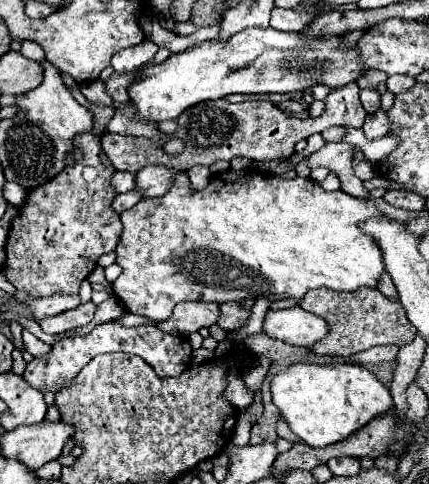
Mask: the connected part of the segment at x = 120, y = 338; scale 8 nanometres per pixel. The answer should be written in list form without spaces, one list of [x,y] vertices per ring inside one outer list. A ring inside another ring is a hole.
[[[101,323],[87,335],[61,339],[57,345],[53,345],[53,351],[47,357],[33,359],[27,365],[23,379],[31,383],[31,387],[35,387],[37,391],[57,393],[65,385],[69,385],[95,355],[109,351],[123,351],[141,357],[155,369],[159,377],[177,377],[181,375],[181,371],[185,371],[191,365],[191,345],[187,339],[181,339],[177,335],[165,335],[161,329],[157,329],[157,325],[139,325],[129,329],[117,323]]]

